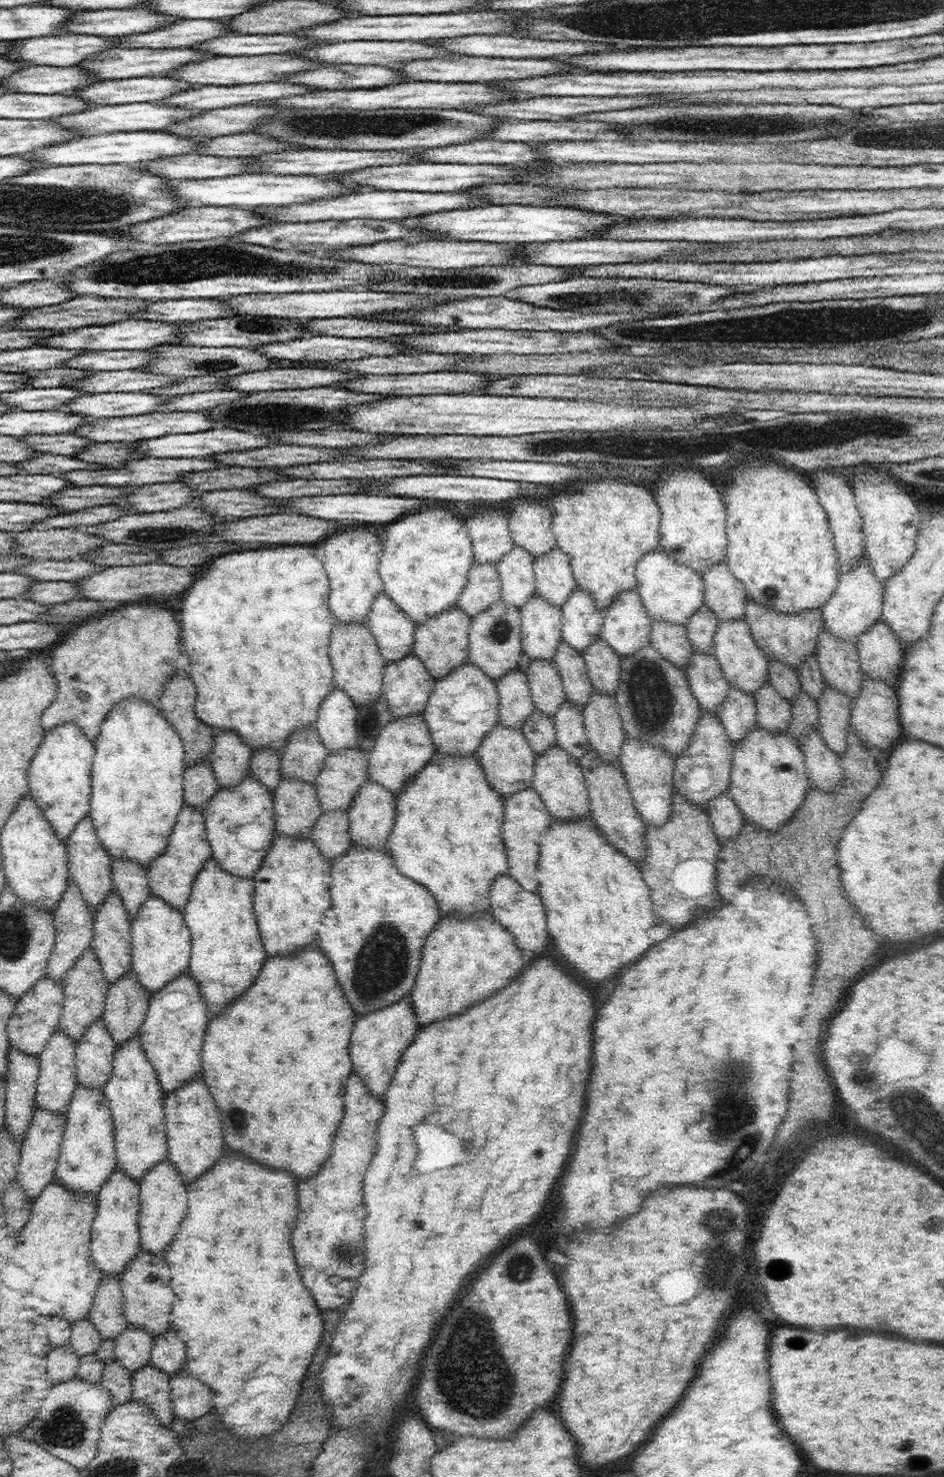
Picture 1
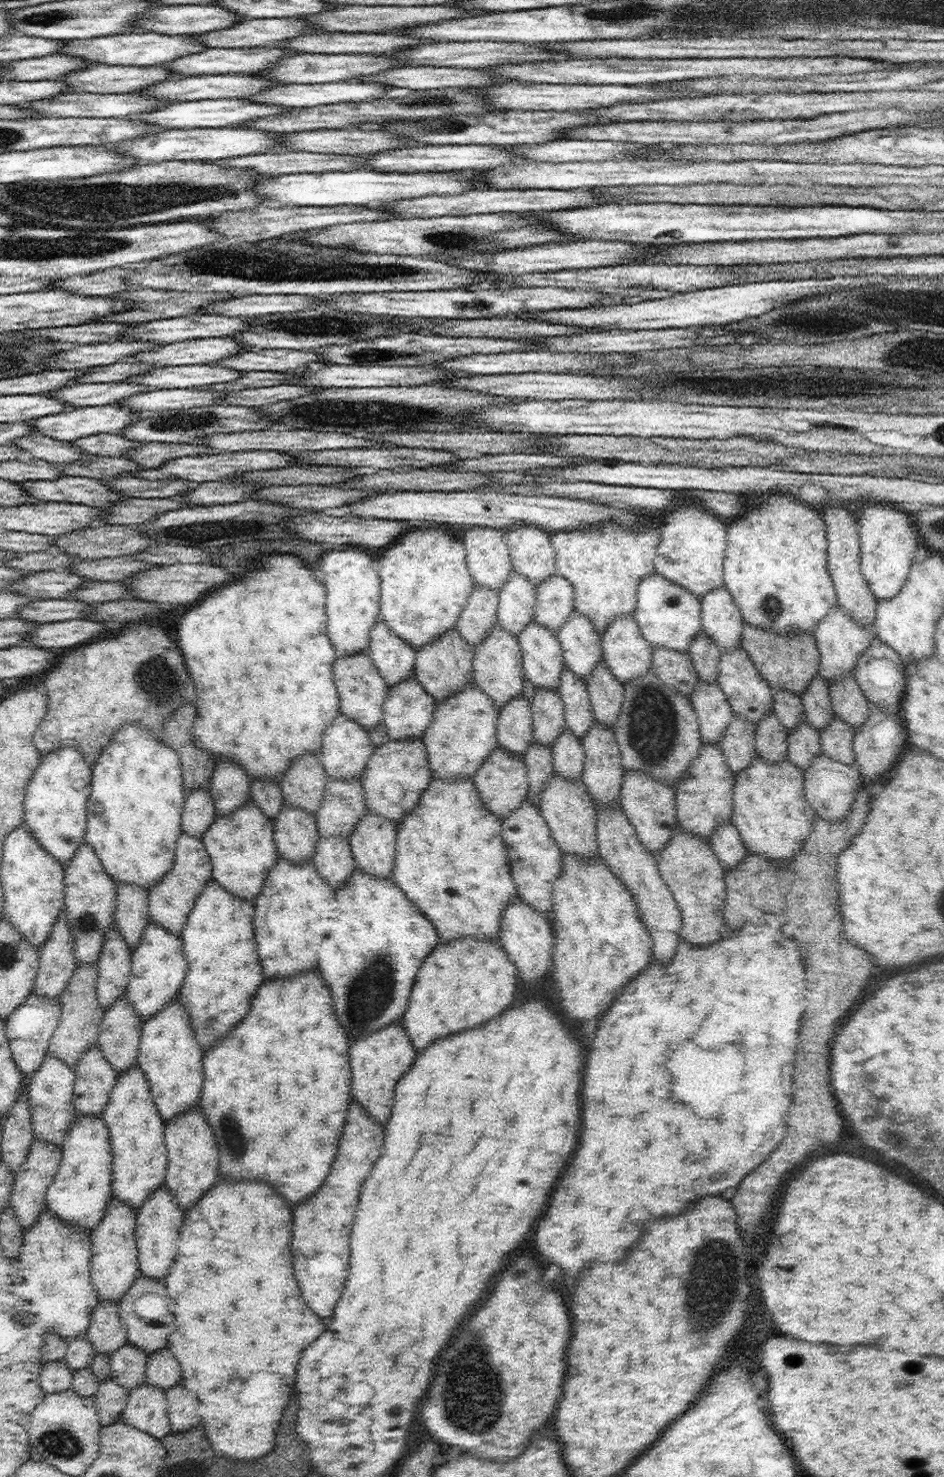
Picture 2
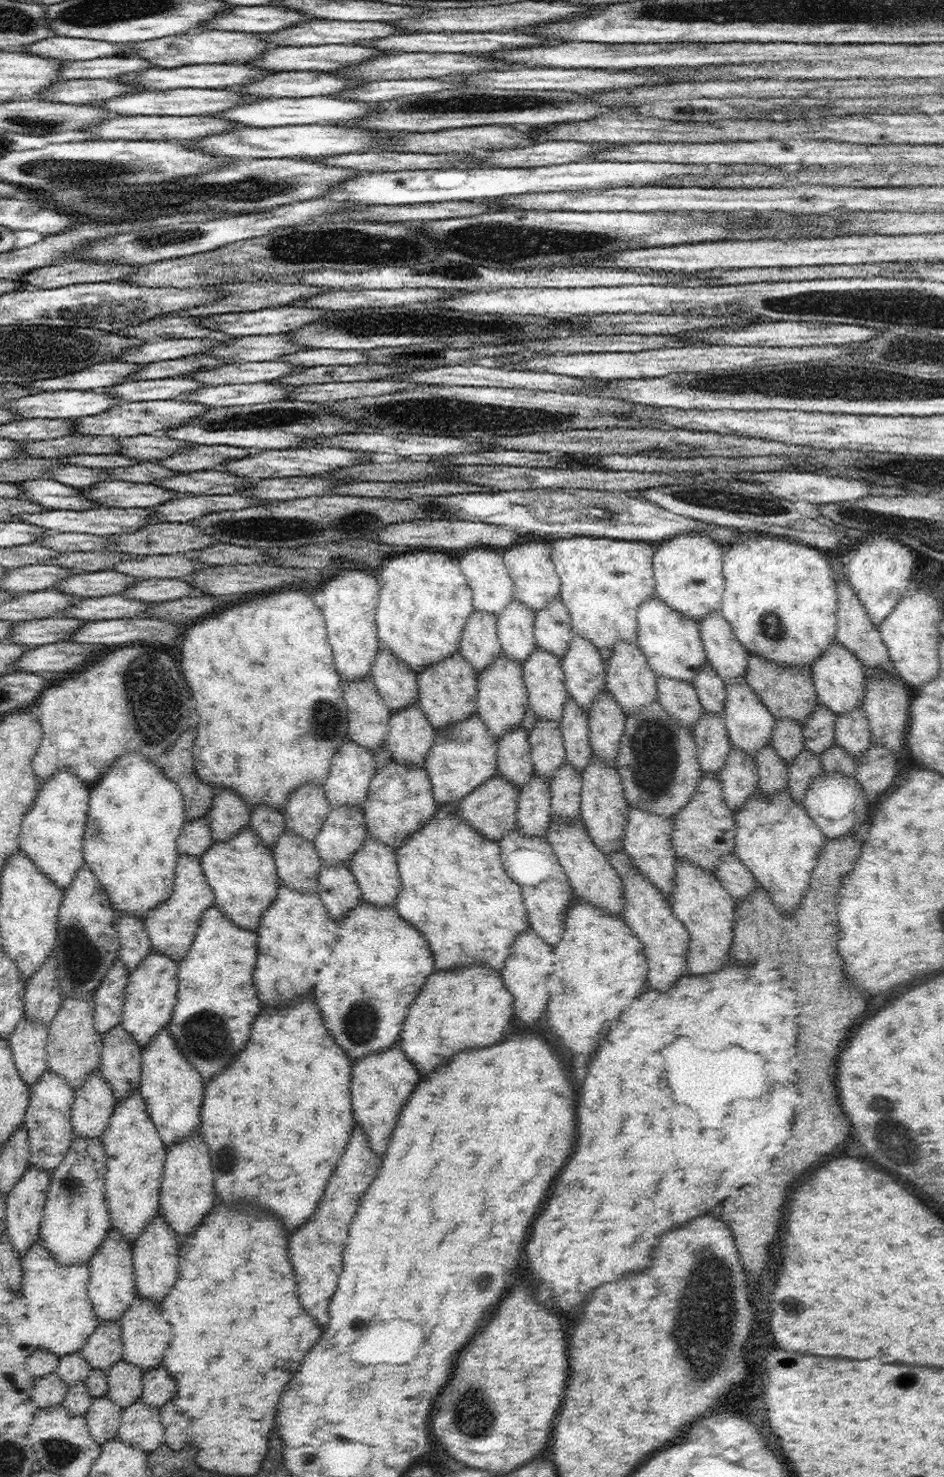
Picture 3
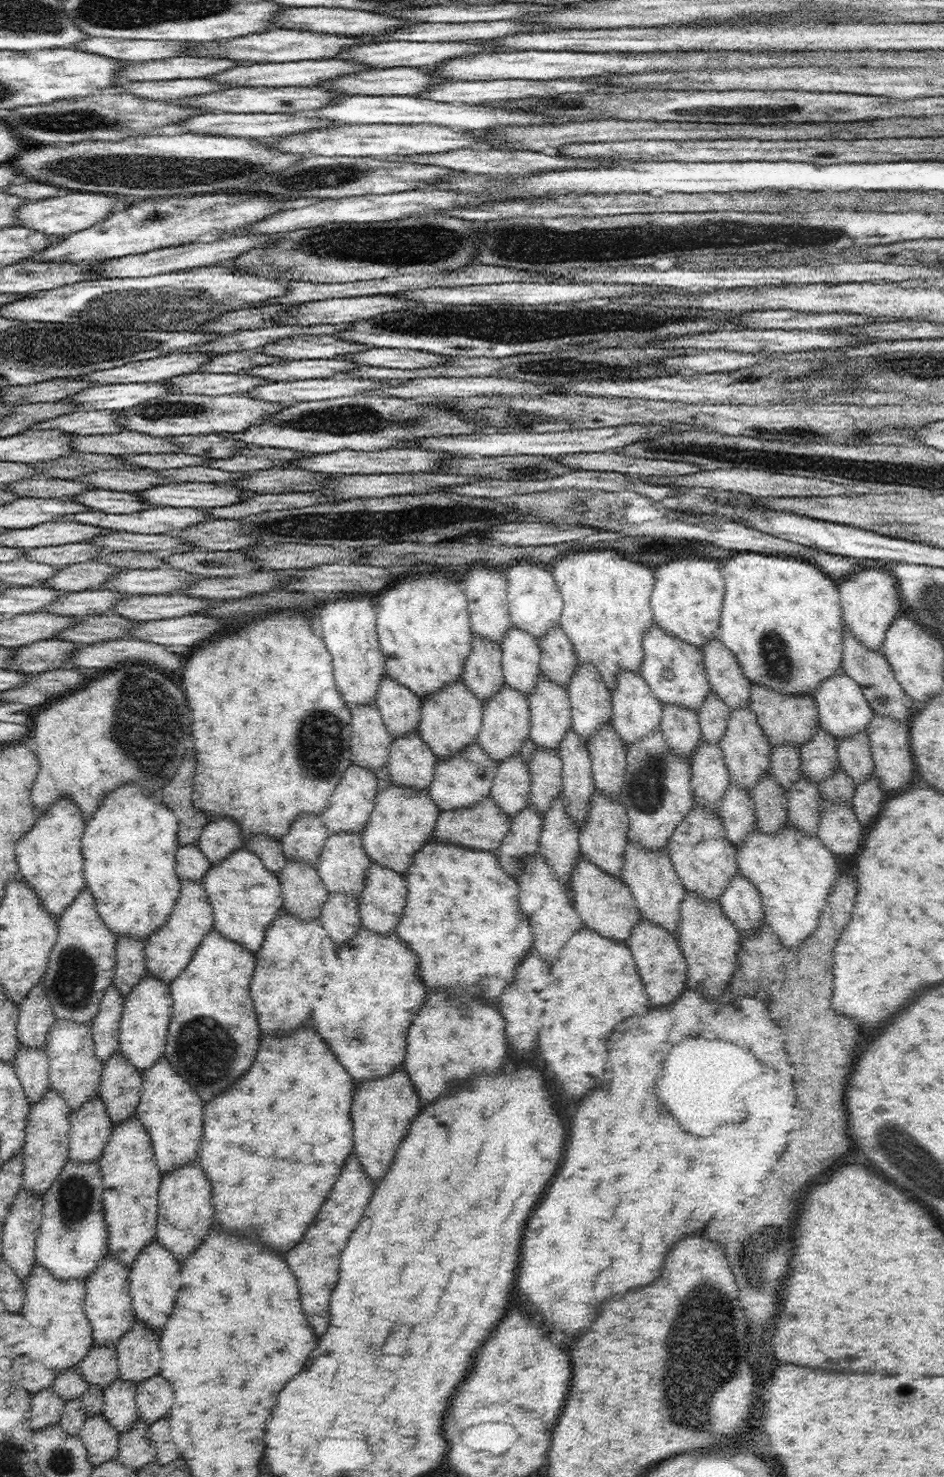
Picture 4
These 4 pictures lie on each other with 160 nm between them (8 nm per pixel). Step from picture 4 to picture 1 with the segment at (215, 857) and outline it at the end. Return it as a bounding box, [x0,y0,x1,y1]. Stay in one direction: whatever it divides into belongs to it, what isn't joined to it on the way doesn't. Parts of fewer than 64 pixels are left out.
[209,732,252,787]

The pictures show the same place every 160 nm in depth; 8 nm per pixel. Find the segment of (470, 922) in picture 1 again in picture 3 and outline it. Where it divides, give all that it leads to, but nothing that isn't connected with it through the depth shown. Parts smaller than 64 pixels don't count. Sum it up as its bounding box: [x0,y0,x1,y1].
[400,966,514,1076]

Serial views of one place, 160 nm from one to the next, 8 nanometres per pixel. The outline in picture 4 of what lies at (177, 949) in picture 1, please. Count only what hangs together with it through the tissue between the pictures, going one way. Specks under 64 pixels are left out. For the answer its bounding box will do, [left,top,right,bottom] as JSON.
[119,974,172,1074]

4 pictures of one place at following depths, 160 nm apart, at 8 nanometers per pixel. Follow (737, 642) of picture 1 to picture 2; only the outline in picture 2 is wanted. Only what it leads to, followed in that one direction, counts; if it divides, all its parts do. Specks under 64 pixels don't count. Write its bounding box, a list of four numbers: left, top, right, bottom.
[716,644,774,726]

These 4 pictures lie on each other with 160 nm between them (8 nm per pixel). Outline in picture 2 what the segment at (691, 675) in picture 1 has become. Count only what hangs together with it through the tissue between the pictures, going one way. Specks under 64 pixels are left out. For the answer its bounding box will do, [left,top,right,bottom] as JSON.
[690,680,734,743]

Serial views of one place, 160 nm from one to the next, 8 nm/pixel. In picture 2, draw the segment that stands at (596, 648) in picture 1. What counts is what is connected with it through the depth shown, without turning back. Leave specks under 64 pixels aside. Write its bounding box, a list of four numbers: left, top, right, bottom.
[586,661,623,726]

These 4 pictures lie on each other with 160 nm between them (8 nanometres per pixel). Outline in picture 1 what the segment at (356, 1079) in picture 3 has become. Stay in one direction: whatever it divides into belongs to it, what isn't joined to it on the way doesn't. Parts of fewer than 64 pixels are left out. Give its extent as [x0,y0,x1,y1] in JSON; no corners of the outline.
[350,998,418,1098]

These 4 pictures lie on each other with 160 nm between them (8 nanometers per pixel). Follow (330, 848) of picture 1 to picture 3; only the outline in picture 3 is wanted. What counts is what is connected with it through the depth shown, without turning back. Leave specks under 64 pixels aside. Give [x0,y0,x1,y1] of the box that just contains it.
[316,865,361,922]

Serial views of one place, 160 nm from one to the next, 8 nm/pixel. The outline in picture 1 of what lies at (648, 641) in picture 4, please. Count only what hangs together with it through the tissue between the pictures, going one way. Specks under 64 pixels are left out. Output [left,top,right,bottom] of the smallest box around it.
[635,549,704,626]

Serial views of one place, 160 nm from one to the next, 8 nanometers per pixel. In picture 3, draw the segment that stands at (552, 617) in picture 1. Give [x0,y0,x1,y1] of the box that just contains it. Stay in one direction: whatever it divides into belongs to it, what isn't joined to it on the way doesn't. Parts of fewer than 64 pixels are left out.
[523,647,569,721]

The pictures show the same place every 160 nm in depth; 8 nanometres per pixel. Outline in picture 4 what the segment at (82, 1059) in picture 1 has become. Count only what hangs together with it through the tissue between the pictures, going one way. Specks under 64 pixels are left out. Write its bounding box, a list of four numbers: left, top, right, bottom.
[69,1096,114,1163]

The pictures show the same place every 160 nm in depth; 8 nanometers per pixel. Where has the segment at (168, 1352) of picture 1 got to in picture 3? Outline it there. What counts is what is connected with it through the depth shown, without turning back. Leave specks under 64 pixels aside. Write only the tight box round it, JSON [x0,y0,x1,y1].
[140,1366,176,1408]

